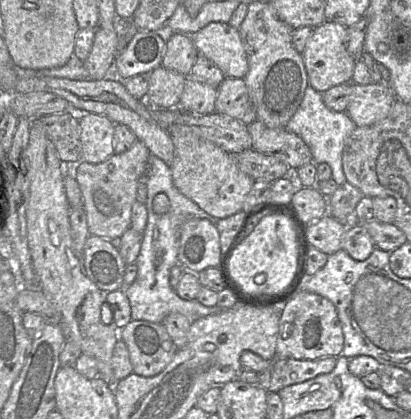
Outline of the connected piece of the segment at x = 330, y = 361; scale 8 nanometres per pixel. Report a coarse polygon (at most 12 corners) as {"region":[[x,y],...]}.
{"region":[[277,357],[268,392],[330,373],[337,357]]}

